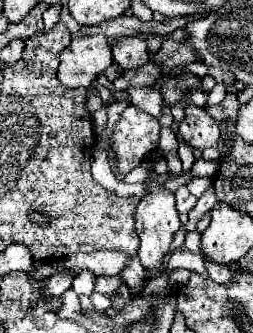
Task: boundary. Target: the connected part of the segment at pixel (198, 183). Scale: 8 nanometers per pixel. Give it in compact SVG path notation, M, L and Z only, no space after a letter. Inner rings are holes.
M211 177L195 178L191 180L189 184L187 184L187 188L189 188L189 192L191 192L193 196L197 196L197 198L199 198L199 196L201 196L201 194L203 194L203 192L205 192L205 190L207 190L209 186L211 186L212 181L213 181L213 178Z

